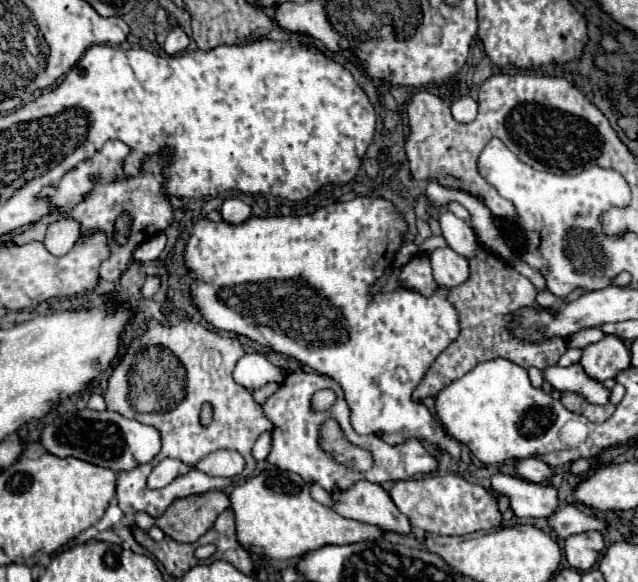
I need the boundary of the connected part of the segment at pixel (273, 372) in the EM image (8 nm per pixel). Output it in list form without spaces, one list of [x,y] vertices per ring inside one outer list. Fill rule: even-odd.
[[[244,354],[236,362],[233,379],[249,390],[256,390],[268,382],[283,382],[284,369],[276,367],[262,354]]]

